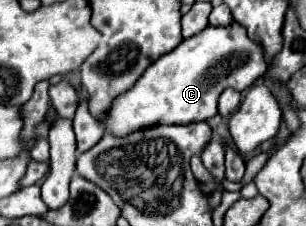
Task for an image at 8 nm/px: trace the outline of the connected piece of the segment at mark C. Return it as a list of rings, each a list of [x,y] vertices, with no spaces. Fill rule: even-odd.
[[[235,22],[225,28],[209,26],[151,64],[135,82],[135,88],[129,88],[123,96],[115,98],[115,104],[111,104],[107,116],[103,116],[101,126],[113,136],[127,136],[159,124],[193,124],[209,120],[217,114],[217,102],[225,88],[241,92],[261,78],[265,70],[263,50],[249,40],[243,26]]]

